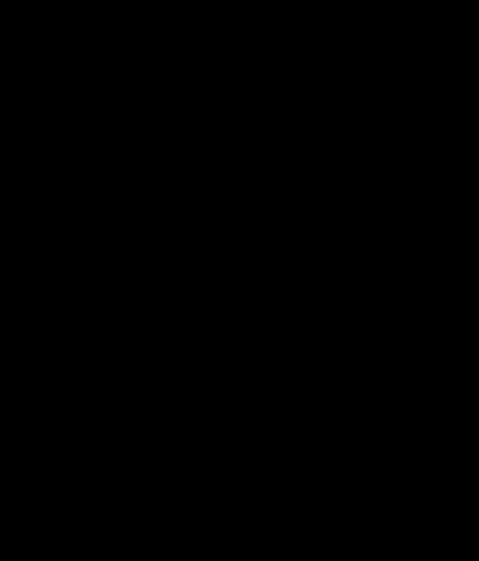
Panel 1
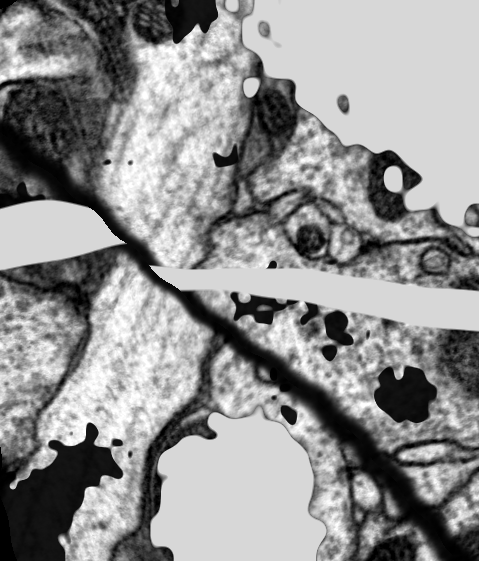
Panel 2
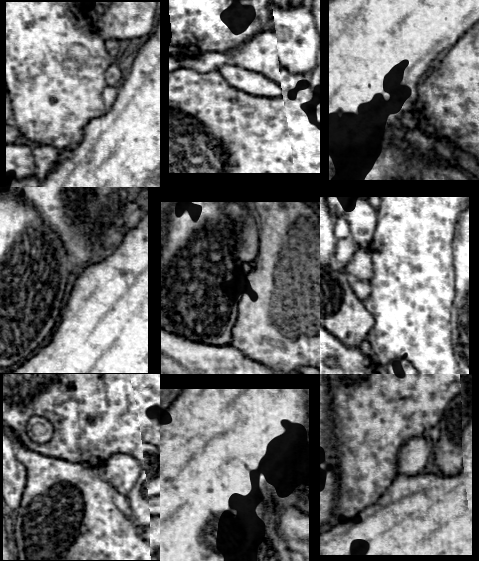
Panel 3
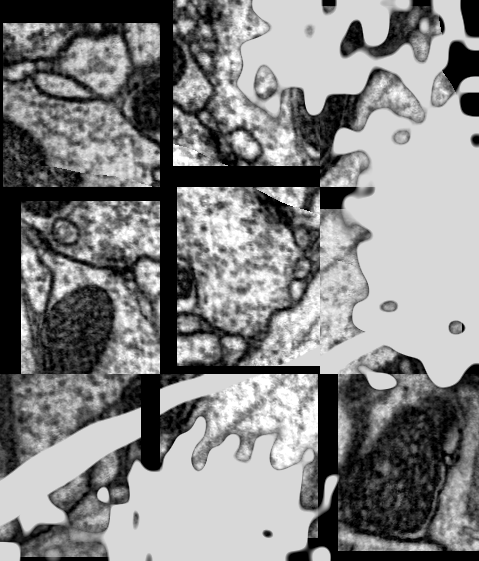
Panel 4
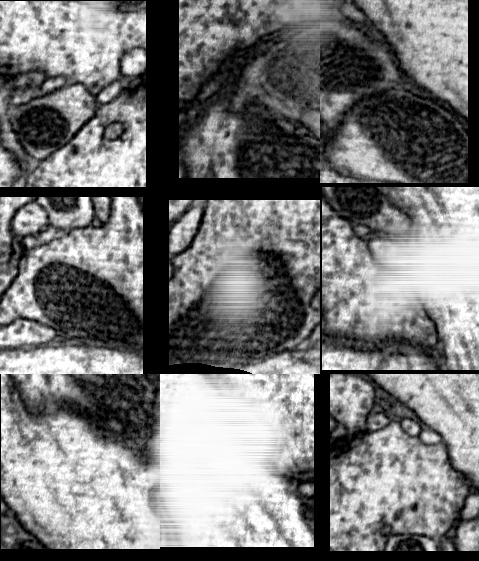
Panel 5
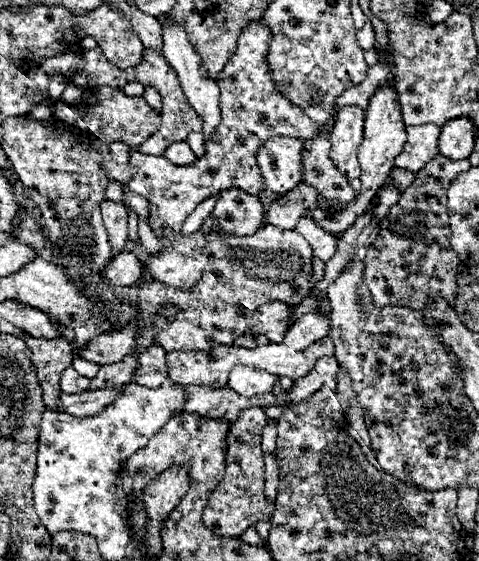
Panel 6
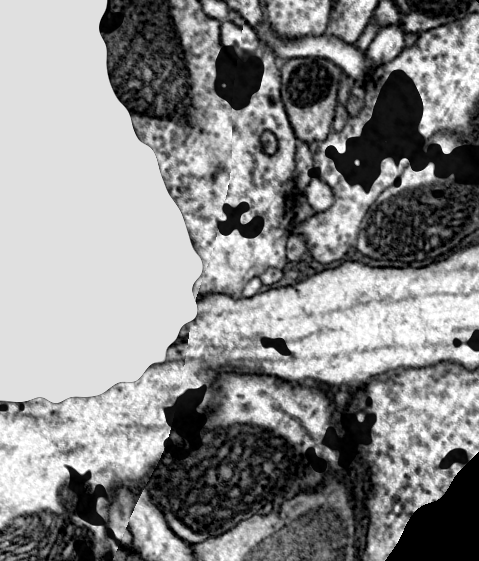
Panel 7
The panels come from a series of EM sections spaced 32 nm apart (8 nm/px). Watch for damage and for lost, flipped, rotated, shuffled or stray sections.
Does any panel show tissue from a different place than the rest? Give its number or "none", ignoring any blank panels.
6

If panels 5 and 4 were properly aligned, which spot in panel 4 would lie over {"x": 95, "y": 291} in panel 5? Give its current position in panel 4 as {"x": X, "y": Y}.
{"x": 92, "y": 349}

